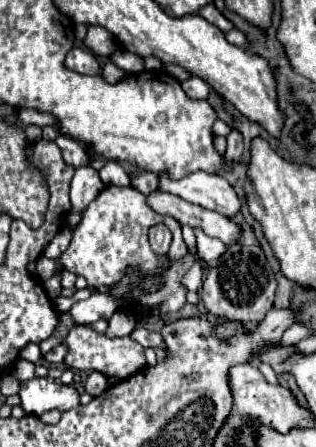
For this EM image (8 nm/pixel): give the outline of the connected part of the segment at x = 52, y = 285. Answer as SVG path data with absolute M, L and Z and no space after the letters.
M55 275L53 279L49 279L49 281L45 281L43 283L43 287L45 287L45 291L47 291L47 295L49 295L49 299L51 301L55 301L57 297L59 297L59 293L61 293L61 283L59 283L59 275Z

